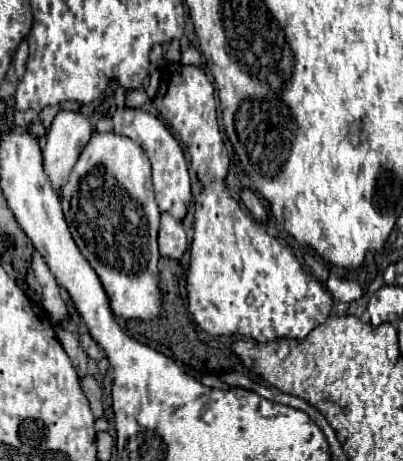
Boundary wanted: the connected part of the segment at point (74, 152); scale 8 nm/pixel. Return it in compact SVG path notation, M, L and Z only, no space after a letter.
M58 111L42 151L44 173L48 175L54 189L60 189L68 179L92 133L92 123L80 111Z

